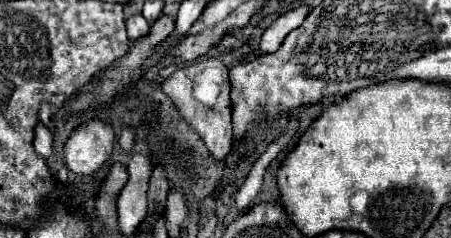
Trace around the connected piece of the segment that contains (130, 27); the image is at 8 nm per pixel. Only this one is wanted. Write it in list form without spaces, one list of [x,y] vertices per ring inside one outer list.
[[[130,16],[126,20],[126,30],[128,30],[130,40],[138,40],[138,38],[144,38],[150,32],[150,24],[146,22],[144,16]]]

